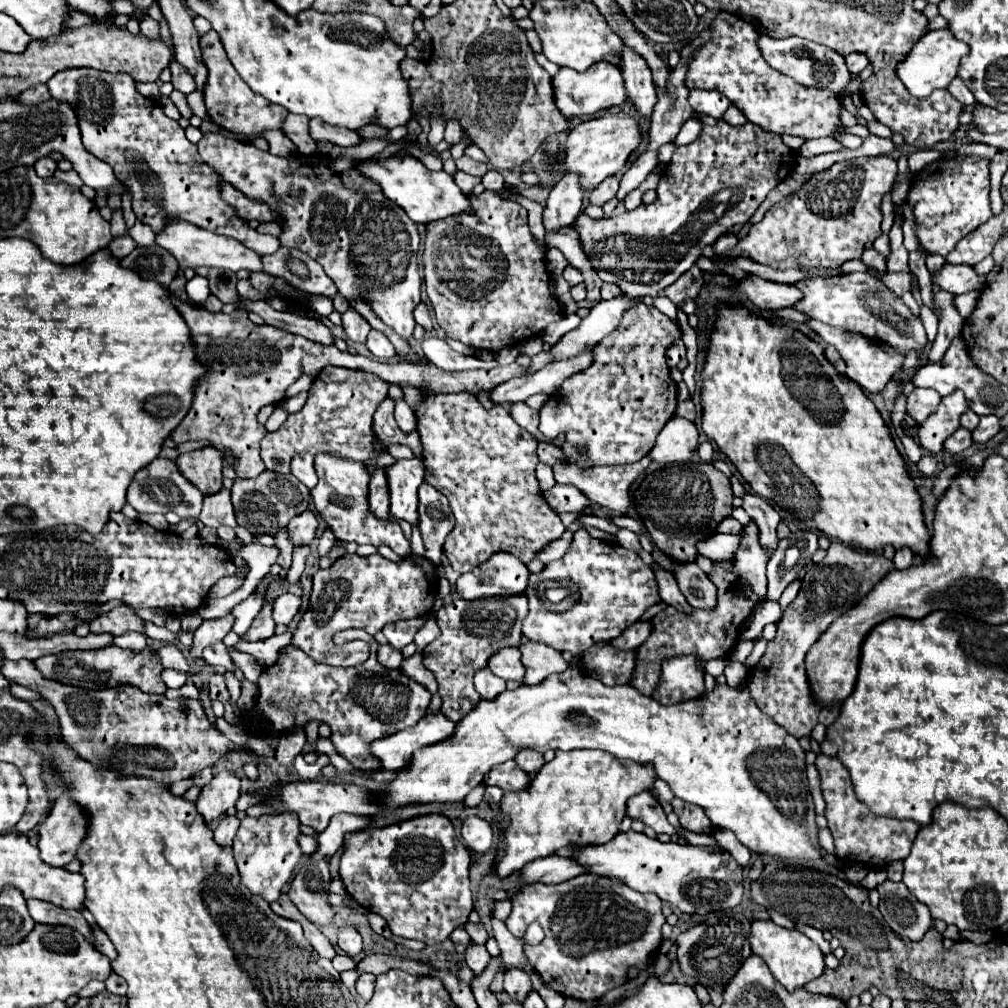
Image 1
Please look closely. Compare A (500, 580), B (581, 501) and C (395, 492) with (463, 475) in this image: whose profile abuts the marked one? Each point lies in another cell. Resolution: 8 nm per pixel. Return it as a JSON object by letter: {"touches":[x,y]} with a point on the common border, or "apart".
{"A":{"touches":[497,553]},"B":{"touches":[548,505]},"C":{"touches":[424,469]}}

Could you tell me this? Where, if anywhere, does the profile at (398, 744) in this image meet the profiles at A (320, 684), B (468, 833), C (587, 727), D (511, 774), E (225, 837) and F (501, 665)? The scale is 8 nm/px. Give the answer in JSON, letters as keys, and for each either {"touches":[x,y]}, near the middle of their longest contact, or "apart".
{"A":{"touches":[386,737]},"B":"apart","C":{"touches":[429,745]},"D":"apart","E":"apart","F":"apart"}

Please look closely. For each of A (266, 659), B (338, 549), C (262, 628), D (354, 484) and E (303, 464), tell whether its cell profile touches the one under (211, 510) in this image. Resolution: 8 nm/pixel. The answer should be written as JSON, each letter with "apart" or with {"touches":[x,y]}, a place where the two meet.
{"A":"apart","B":"apart","C":"apart","D":"apart","E":"apart"}

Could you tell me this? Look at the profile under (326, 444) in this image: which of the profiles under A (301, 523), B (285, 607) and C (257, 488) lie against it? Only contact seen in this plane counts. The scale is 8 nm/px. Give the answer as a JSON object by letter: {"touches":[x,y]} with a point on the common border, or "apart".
{"A":"apart","B":"apart","C":{"touches":[277,472]}}

